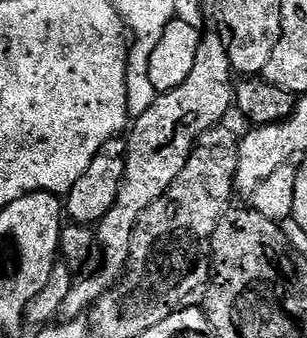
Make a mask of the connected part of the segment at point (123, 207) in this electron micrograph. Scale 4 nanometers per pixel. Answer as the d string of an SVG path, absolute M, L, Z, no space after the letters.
M206 32L202 36L199 51L195 51L195 67L191 67L191 75L187 75L187 79L175 87L175 91L160 94L150 110L132 122L127 133L125 174L118 199L95 229L100 242L101 267L89 278L78 280L71 291L67 291L67 299L63 299L60 312L65 321L84 318L107 290L115 288L129 262L131 239L139 223L139 215L143 215L143 211L147 211L147 207L151 207L151 203L155 203L155 199L163 196L167 187L175 183L179 171L183 171L187 159L193 154L197 140L208 129L222 124L229 109L231 113L234 108L235 70L229 61L226 38L218 33Z

